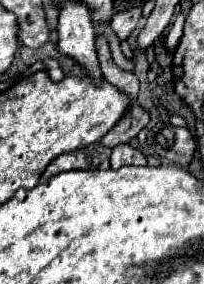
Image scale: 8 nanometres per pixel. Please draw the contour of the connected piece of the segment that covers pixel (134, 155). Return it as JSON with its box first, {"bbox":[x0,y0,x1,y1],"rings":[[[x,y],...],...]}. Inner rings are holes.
{"bbox":[111,145,147,169],"rings":[[[119,145],[111,153],[111,169],[121,169],[125,165],[147,165],[147,159],[131,145]]]}

